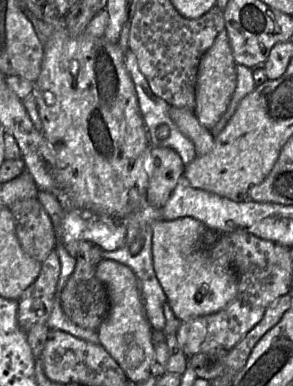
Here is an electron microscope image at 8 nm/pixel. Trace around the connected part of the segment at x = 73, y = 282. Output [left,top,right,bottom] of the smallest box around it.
[61,242,110,331]

